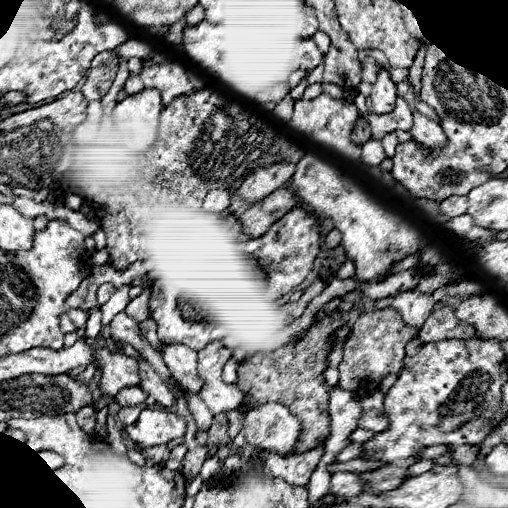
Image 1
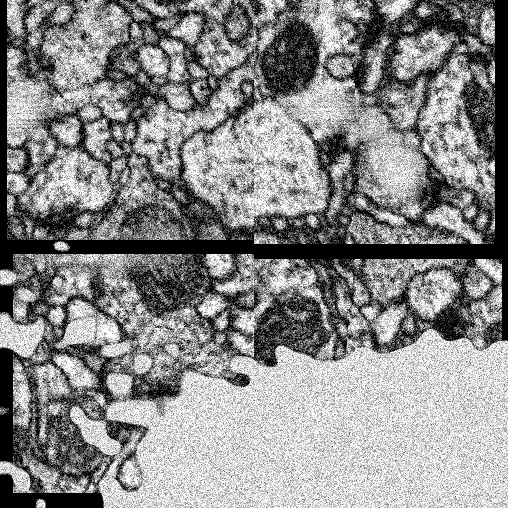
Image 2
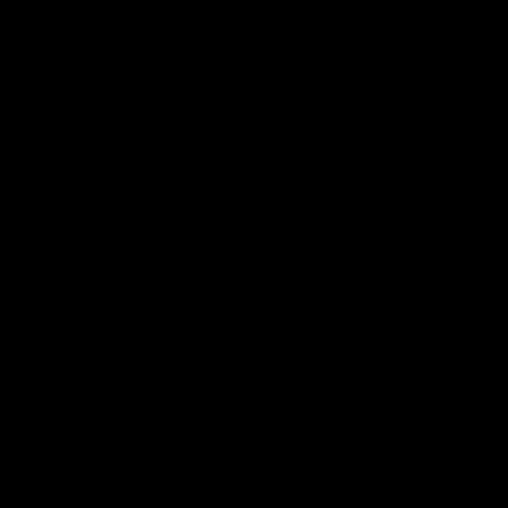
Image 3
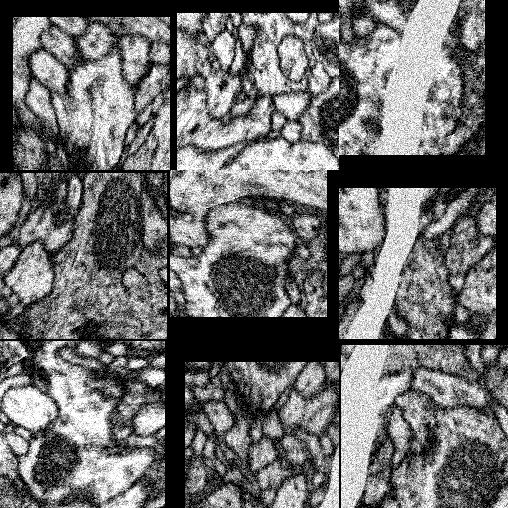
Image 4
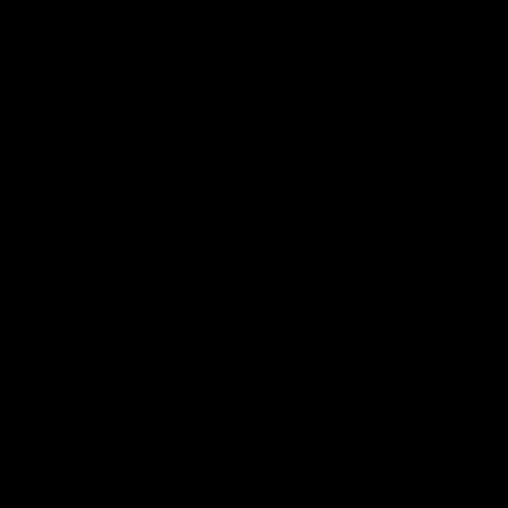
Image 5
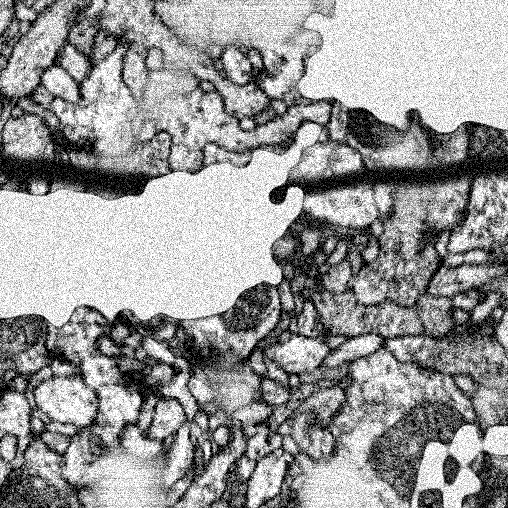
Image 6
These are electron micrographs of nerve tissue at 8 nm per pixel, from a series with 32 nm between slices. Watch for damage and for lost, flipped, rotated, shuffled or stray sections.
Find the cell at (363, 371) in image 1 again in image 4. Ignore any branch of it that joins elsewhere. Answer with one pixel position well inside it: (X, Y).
(423, 296)

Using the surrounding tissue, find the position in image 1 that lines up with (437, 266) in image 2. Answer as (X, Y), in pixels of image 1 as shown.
(304, 422)

